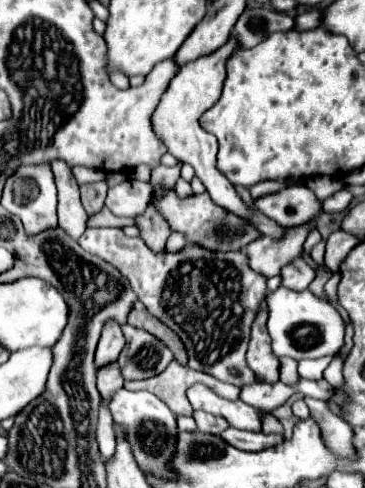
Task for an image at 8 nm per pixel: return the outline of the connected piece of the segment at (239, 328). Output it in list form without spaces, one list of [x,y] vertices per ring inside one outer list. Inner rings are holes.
[[[89,227],[81,237],[79,245],[89,251],[91,255],[101,257],[103,261],[117,267],[131,283],[133,291],[139,295],[139,301],[149,309],[151,315],[155,315],[159,321],[163,321],[167,327],[171,327],[181,341],[185,343],[185,349],[189,353],[189,367],[195,371],[203,371],[213,375],[219,381],[245,387],[251,383],[257,383],[257,375],[249,369],[245,361],[251,323],[259,311],[259,303],[265,299],[265,283],[267,277],[253,271],[249,267],[249,259],[243,251],[209,251],[205,247],[199,247],[195,243],[185,245],[181,251],[151,251],[141,237],[127,237],[123,229],[111,229],[111,227]],[[231,367],[237,367],[239,377],[233,377],[229,373]]]

